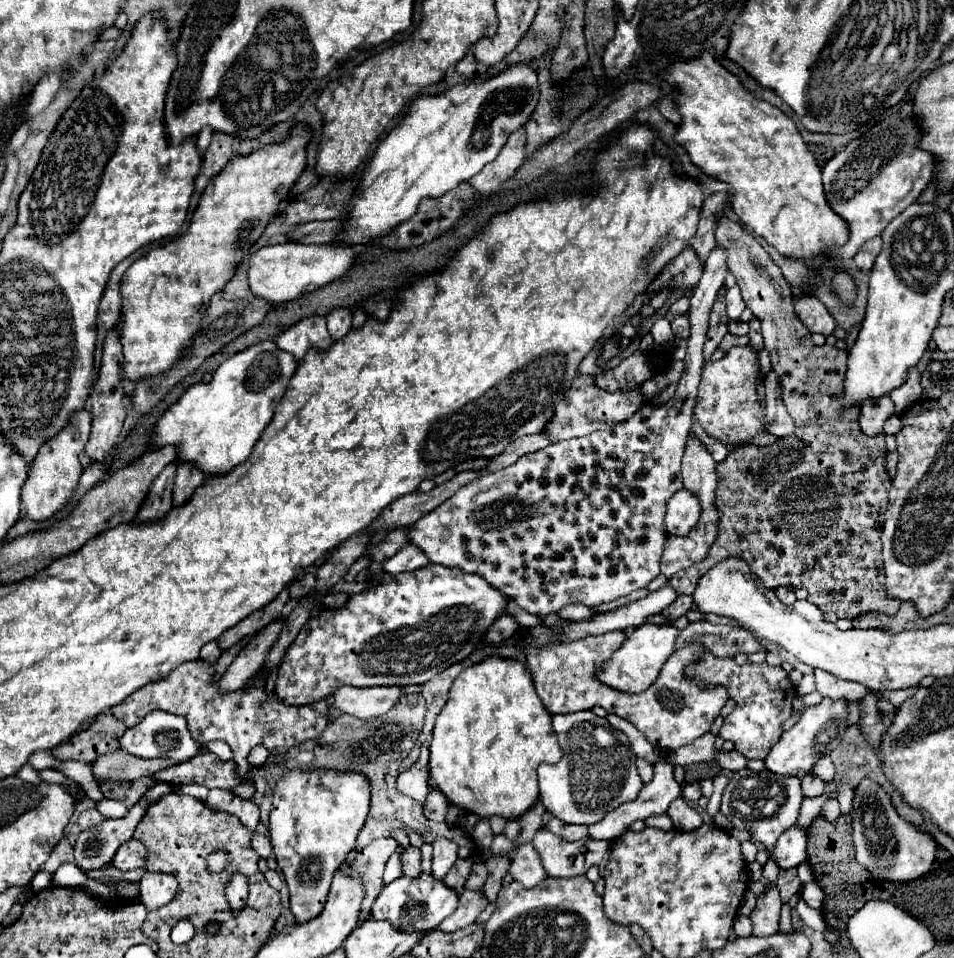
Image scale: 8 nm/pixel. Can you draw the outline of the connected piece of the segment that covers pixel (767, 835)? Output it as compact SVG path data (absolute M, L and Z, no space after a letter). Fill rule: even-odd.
M747 768L745 770L739 770L739 772L735 772L735 776L731 778L731 782L727 784L727 788L723 792L721 814L727 816L737 830L747 830L755 840L763 842L763 846L769 852L769 862L763 868L763 876L749 886L749 890L757 898L761 898L767 892L769 884L775 884L777 878L779 878L779 868L775 868L775 860L773 860L773 848L775 848L777 838L785 830L789 830L791 826L797 824L801 802L803 802L803 794L801 794L799 778L775 776L773 772L767 772L767 770L761 770L761 772L751 772ZM771 800L775 800L773 806L769 806ZM769 808L775 808L777 812L773 816L763 816L761 810L769 810Z

